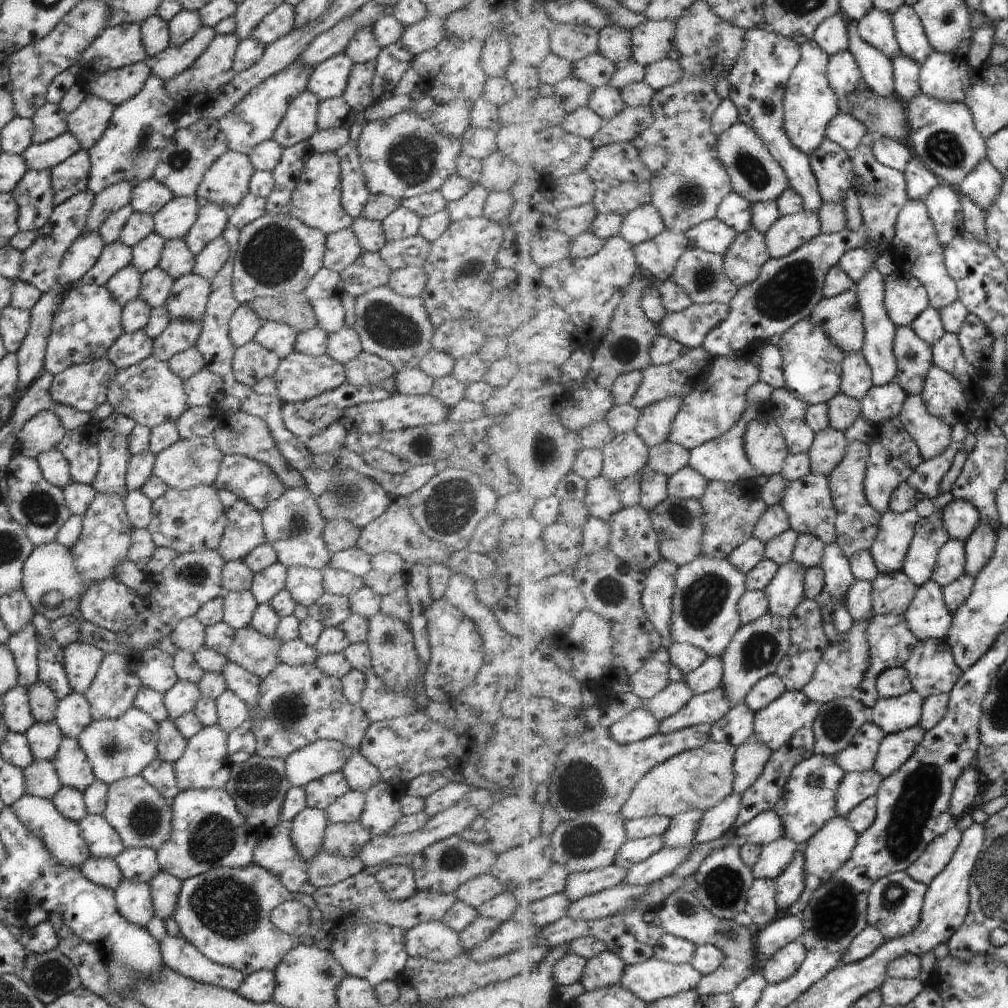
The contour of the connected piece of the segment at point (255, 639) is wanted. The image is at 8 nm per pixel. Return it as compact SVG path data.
M250 624L235 631L234 642L225 657L250 674L266 678L281 663L278 658L279 643L276 639L256 632Z

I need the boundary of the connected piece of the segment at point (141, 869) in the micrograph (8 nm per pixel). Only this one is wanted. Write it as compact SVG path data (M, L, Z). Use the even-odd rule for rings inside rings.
M125 848L115 861L124 880L149 883L160 870L156 851L152 848Z

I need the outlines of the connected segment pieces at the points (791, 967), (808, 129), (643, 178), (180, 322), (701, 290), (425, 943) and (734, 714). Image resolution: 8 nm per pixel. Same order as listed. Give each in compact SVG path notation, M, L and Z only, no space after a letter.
M802 938L785 946L762 969L769 984L780 984L794 978L805 964L809 954L808 947Z
M815 39L801 45L801 51L801 62L790 81L789 92L785 100L786 130L788 130L794 146L798 146L802 152L812 156L826 142L829 126L834 118L842 113L842 110L840 110L840 100L838 100L834 88L830 86L829 64L831 56Z
M634 141L609 144L595 150L587 171L596 183L597 196L594 200L600 213L620 213L629 215L641 206L653 202L654 171L646 164L642 151Z
M174 319L168 328L153 340L152 358L167 360L188 348L192 348L200 336L201 324L188 319Z
M691 246L685 256L681 258L674 279L688 290L688 294L691 294L692 300L696 304L719 302L730 305L739 290L726 272L725 255L708 252L694 246Z
M441 920L420 923L404 931L404 948L410 957L425 958L438 964L456 958L463 951L458 933Z
M747 702L731 708L722 720L719 720L712 727L712 737L721 743L734 744L742 746L755 736L757 713L750 708Z

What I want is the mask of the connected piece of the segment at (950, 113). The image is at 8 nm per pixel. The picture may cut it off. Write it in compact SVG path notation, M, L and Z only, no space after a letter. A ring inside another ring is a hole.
M924 93L906 105L913 132L910 140L916 157L934 171L943 183L960 189L962 182L966 182L966 178L989 159L987 139L978 130L973 110L963 102L948 104Z

